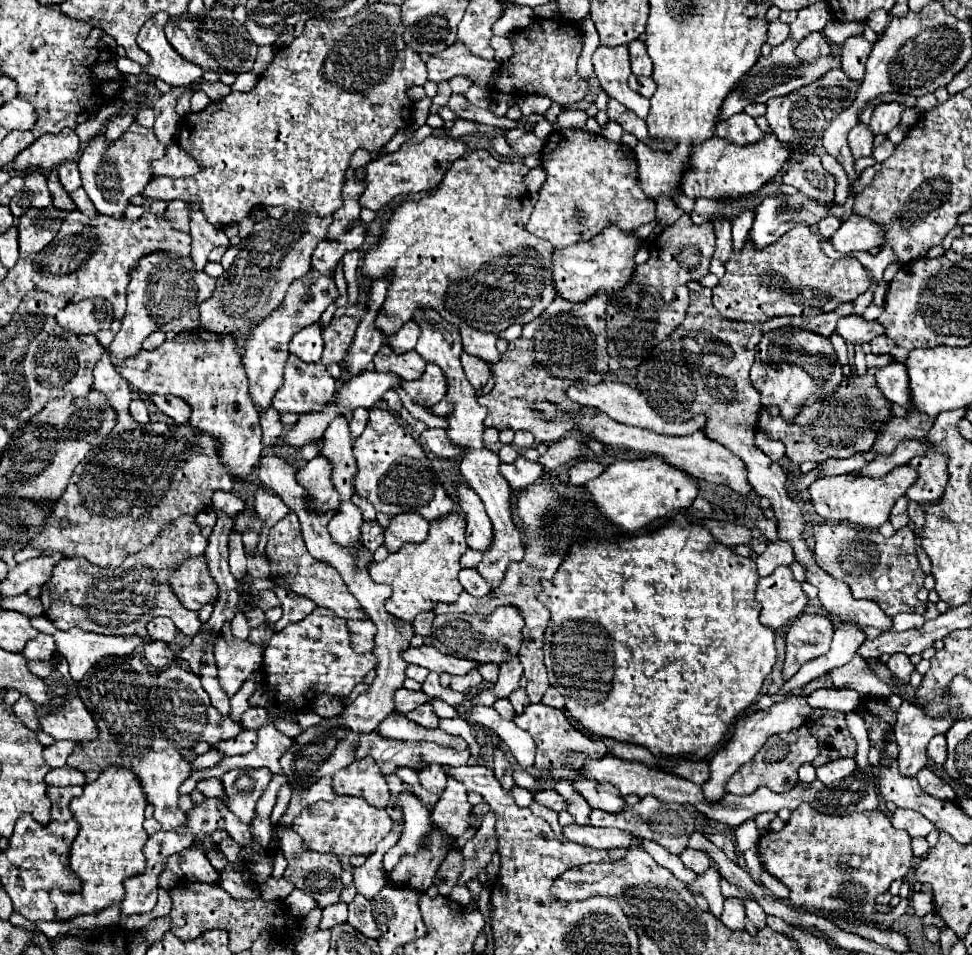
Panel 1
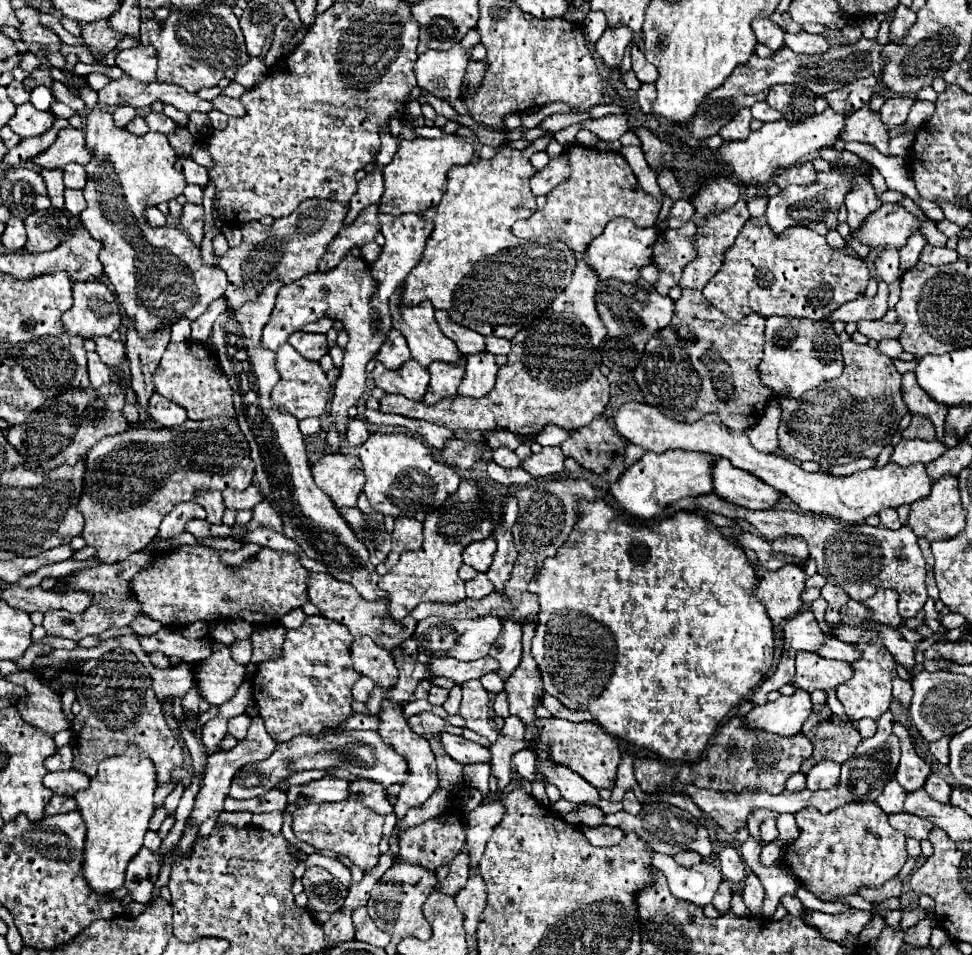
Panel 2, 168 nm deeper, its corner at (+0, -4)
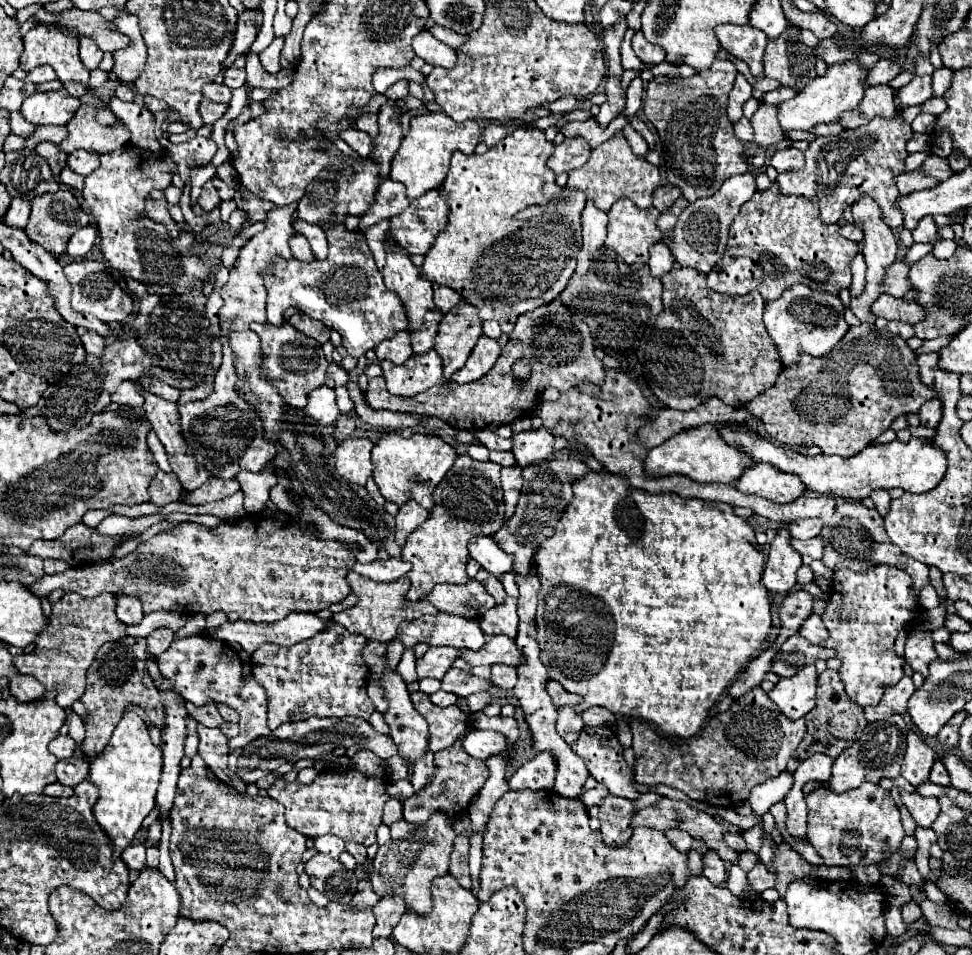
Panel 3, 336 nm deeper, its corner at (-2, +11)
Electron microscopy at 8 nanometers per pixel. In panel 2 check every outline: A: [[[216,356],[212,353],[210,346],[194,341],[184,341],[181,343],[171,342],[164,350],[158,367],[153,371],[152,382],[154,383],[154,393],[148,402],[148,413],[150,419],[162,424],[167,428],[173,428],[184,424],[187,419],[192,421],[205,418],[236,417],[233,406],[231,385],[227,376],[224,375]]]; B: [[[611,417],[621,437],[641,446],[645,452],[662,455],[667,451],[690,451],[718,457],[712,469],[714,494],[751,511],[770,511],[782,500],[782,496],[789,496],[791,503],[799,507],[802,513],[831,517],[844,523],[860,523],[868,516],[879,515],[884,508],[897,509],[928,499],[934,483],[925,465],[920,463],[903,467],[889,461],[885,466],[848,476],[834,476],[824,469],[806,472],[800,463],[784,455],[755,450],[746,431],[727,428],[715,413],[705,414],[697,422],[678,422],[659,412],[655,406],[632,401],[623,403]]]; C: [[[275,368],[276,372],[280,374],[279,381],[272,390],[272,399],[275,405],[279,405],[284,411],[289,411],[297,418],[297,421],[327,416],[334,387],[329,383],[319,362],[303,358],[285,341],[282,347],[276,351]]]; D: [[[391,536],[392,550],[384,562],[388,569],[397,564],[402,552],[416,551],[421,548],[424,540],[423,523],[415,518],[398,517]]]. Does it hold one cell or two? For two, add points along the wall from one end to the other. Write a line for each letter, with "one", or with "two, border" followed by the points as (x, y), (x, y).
A: two, border (154, 392), (156, 391), (181, 406), (188, 418)
B: two, border (718, 457), (726, 458), (736, 467), (762, 479), (784, 495)
C: one
D: one

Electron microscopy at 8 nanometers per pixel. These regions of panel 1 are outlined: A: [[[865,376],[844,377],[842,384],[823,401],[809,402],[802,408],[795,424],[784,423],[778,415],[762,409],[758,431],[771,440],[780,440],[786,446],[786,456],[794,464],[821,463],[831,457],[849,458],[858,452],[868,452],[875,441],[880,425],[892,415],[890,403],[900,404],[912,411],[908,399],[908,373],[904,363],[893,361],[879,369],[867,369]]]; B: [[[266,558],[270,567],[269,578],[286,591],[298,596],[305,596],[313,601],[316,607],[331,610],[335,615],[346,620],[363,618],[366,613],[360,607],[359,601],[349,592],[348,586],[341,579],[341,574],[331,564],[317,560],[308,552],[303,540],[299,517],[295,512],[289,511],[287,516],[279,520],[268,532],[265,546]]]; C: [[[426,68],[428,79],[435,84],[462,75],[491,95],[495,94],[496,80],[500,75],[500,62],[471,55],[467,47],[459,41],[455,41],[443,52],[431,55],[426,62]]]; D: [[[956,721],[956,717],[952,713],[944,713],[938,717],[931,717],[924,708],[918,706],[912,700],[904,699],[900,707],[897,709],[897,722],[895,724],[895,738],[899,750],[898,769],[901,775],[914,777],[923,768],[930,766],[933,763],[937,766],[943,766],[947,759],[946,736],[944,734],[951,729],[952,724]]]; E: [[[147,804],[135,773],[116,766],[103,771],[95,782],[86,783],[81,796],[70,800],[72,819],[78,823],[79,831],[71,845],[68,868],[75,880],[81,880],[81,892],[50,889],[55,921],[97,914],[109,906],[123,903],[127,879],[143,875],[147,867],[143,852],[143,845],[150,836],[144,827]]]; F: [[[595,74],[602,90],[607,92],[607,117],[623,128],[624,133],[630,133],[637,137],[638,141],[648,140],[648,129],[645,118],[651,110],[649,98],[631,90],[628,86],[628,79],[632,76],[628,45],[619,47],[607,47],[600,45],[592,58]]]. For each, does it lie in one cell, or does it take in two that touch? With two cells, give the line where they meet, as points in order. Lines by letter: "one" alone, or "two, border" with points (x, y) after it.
A: two, border (876, 369), (874, 372), (876, 385), (890, 402)
B: one
C: one
D: two, border (943, 734), (936, 734), (927, 744), (926, 756), (929, 764)
E: one
F: two, border (610, 98), (615, 98), (644, 120)

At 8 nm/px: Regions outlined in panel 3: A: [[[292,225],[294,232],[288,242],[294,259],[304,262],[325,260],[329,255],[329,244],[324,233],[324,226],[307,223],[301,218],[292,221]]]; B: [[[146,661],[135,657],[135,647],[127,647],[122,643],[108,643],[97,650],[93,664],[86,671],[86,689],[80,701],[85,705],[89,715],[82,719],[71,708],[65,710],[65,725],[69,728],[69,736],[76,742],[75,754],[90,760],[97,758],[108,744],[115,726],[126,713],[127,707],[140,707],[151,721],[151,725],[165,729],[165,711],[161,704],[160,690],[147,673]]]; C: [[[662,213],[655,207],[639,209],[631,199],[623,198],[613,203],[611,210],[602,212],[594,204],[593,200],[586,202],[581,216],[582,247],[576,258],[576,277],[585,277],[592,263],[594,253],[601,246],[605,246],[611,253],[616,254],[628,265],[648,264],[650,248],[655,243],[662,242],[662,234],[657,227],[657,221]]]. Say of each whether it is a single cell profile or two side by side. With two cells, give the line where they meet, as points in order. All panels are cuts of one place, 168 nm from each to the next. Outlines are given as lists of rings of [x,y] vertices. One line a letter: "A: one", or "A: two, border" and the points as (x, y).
A: two, border (294, 231), (300, 232), (306, 238), (315, 259)
B: two, border (83, 719), (85, 734), (80, 743), (80, 749), (84, 755)
C: two, border (607, 212), (607, 232), (603, 242), (604, 245)

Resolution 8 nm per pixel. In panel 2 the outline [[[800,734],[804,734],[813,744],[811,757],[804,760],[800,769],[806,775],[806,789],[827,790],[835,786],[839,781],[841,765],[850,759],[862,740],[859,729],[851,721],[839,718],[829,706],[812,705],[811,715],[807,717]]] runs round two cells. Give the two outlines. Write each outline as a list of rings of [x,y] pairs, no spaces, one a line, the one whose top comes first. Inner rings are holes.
[[[812,705],[811,715],[807,717],[800,734],[813,744],[811,757],[801,764],[800,772],[804,775],[819,762],[842,765],[850,759],[862,740],[856,725],[839,718],[827,705]]]
[[[823,761],[815,764],[806,775],[806,789],[827,790],[839,781],[841,765],[836,762]]]

